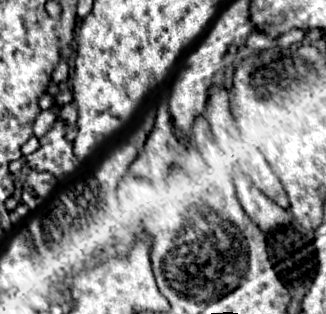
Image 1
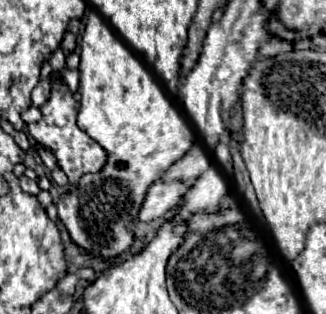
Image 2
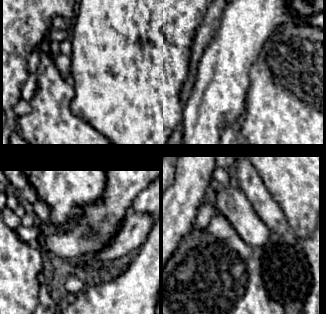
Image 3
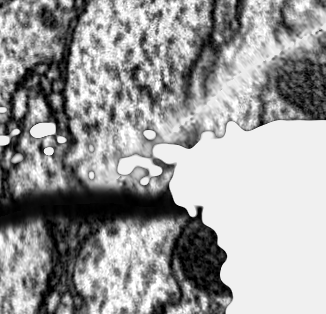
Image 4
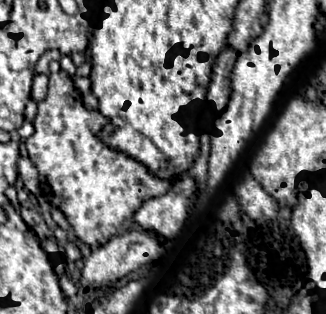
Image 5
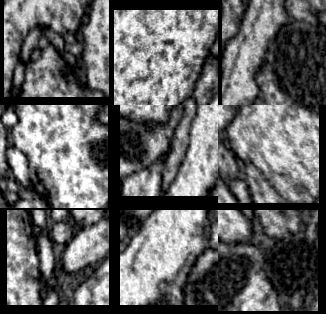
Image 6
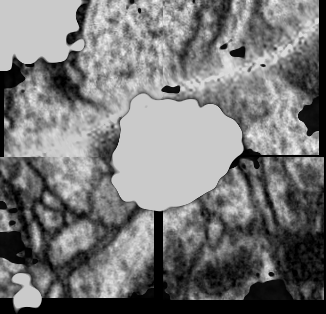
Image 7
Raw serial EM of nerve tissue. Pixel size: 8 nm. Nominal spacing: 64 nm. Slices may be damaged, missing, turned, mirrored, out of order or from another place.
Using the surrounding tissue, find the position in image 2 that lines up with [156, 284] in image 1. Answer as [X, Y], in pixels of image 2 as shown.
[166, 289]

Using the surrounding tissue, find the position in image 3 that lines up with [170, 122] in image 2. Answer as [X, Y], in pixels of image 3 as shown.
[154, 116]

